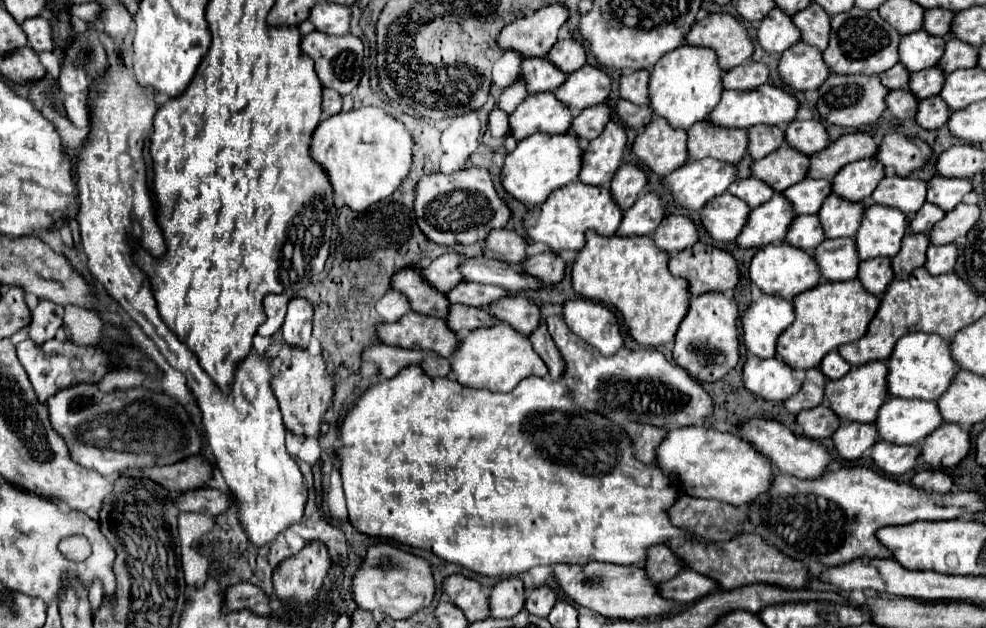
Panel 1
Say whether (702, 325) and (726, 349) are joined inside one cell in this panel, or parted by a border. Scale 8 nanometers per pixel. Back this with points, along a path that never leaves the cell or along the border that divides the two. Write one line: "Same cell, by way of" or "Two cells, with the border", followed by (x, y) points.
Same cell, by way of (716, 334), (718, 345)

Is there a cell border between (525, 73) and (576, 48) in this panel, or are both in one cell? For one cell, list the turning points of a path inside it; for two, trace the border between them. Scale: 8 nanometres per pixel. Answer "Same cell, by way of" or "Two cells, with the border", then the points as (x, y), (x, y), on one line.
Two cells, with the border (546, 57), (547, 59), (549, 59), (551, 63), (553, 63), (555, 67), (558, 67), (558, 70), (565, 71), (567, 74)

